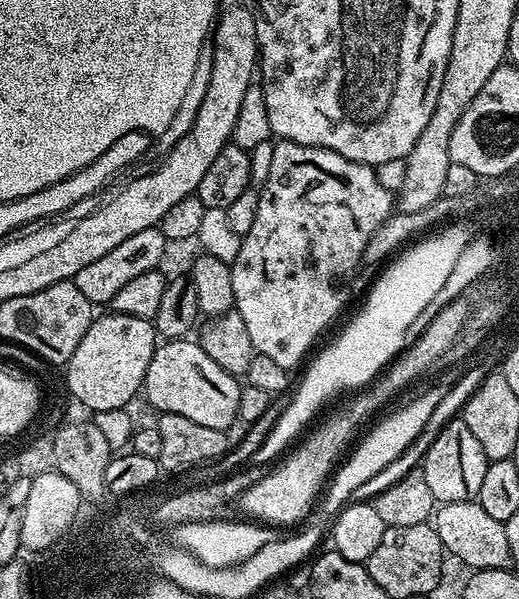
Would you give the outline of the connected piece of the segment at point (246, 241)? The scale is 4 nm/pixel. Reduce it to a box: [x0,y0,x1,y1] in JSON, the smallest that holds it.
[231,140,395,370]

